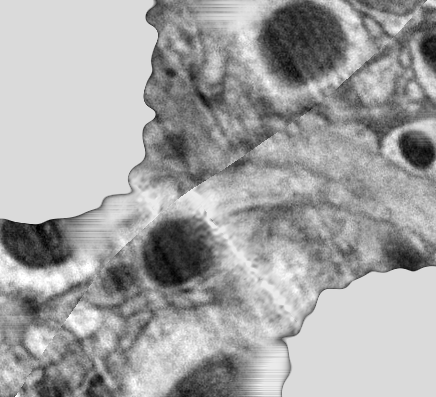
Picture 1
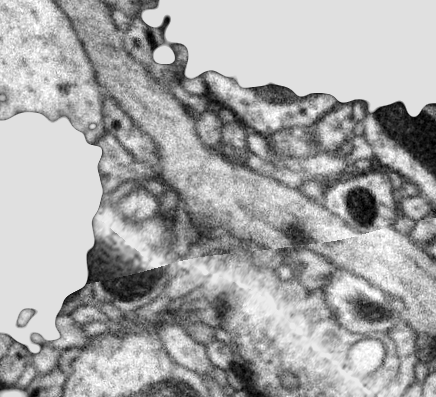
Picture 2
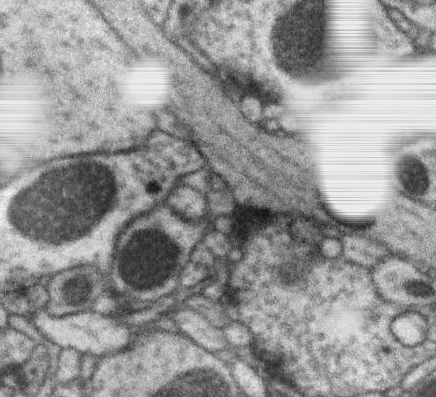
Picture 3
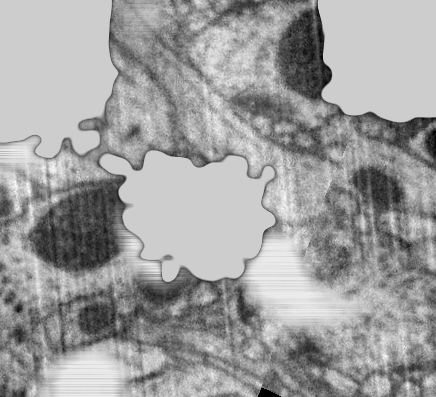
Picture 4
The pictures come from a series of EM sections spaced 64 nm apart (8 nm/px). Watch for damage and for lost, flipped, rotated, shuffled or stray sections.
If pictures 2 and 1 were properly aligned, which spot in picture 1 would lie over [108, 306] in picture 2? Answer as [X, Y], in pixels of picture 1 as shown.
[153, 293]

